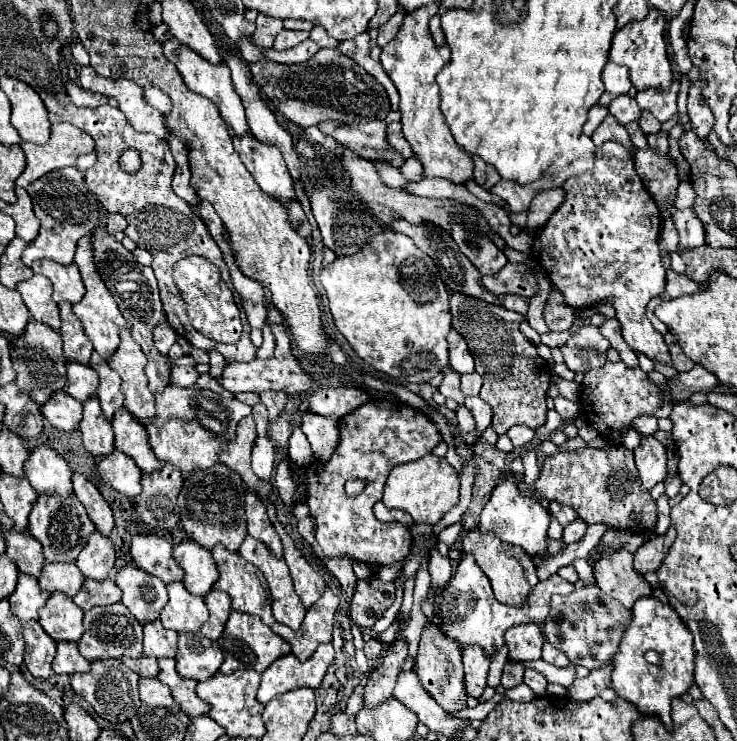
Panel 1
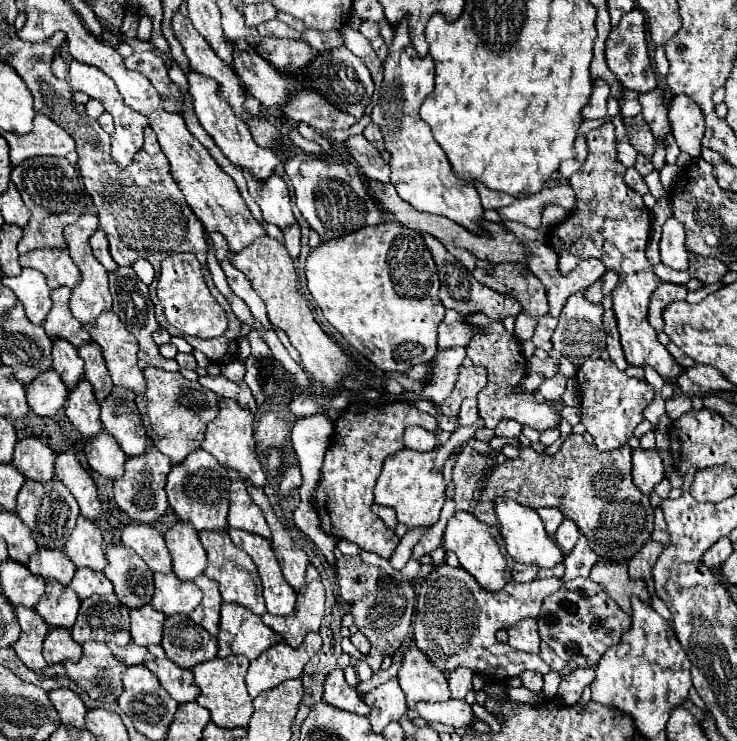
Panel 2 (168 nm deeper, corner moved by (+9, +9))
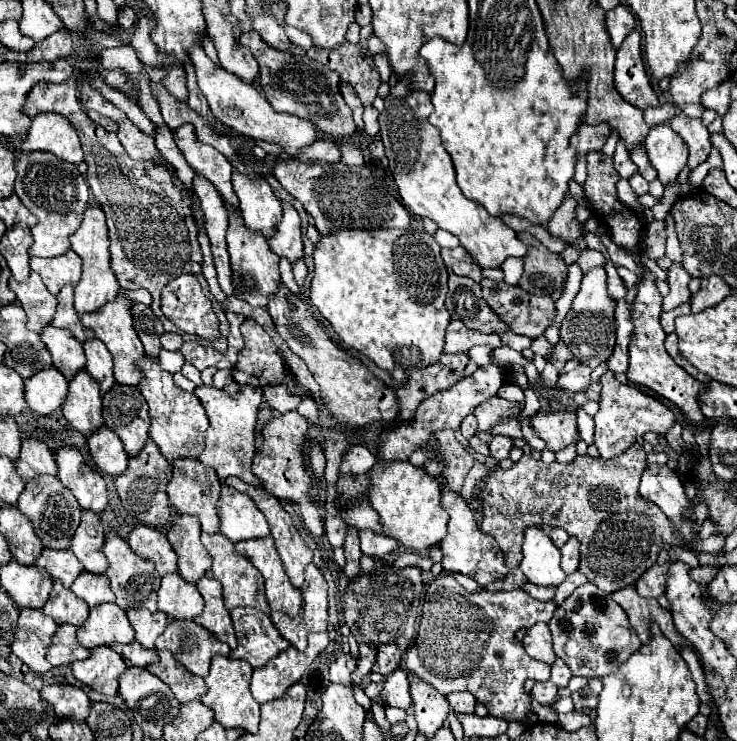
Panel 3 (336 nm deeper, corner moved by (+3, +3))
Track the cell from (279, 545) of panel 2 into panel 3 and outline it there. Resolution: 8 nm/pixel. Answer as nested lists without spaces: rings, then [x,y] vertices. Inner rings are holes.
[[[228,477],[224,483],[230,485],[230,487],[234,487],[234,489],[238,489],[240,493],[246,493],[246,495],[256,503],[256,507],[264,513],[264,517],[266,517],[266,521],[268,521],[268,525],[270,525],[270,533],[272,533],[272,537],[274,537],[274,541],[276,541],[276,549],[278,549],[278,553],[280,553],[280,557],[282,557],[284,569],[286,569],[292,585],[300,589],[302,583],[304,583],[304,569],[306,569],[306,565],[312,561],[312,551],[306,547],[304,539],[302,539],[300,533],[296,531],[296,527],[294,527],[294,523],[292,523],[292,517],[284,511],[284,507],[280,505],[280,501],[278,501],[276,497],[272,497],[270,493],[266,493],[262,487],[248,485],[248,483],[244,483],[244,481],[238,481],[236,477]]]

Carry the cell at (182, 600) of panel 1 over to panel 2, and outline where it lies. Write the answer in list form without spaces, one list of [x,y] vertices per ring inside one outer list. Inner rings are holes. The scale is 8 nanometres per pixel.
[[[154,573],[154,597],[152,597],[152,607],[164,615],[176,615],[176,613],[192,613],[198,603],[202,601],[202,591],[194,583],[180,581],[174,573]]]

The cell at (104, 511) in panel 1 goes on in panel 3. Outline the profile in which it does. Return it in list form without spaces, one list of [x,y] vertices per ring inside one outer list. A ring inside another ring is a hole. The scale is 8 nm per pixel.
[[[60,447],[54,457],[58,465],[58,479],[74,493],[80,507],[94,513],[104,511],[108,503],[106,481],[100,473],[86,465],[82,453],[76,447]]]

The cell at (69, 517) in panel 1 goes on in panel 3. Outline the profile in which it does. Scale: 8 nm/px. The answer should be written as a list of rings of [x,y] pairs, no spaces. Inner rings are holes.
[[[38,475],[32,481],[26,483],[26,489],[22,491],[18,499],[18,509],[32,521],[32,527],[36,535],[42,539],[44,547],[50,549],[68,549],[72,543],[72,537],[80,525],[80,505],[76,497],[58,481],[54,475]]]

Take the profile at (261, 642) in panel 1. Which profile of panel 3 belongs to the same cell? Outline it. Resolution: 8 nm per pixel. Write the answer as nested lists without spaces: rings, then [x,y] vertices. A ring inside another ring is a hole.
[[[236,607],[230,613],[238,637],[238,647],[230,653],[232,659],[246,659],[252,667],[262,667],[290,647],[266,613],[252,607]]]

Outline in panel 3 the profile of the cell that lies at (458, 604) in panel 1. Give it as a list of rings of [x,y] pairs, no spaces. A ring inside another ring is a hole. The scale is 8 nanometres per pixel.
[[[442,573],[426,591],[418,637],[408,647],[404,665],[442,695],[468,691],[492,717],[526,723],[532,715],[532,697],[524,691],[524,681],[550,679],[550,665],[530,659],[516,639],[516,631],[532,627],[538,621],[550,621],[554,611],[554,601],[542,603],[522,589],[468,593],[452,575]]]

